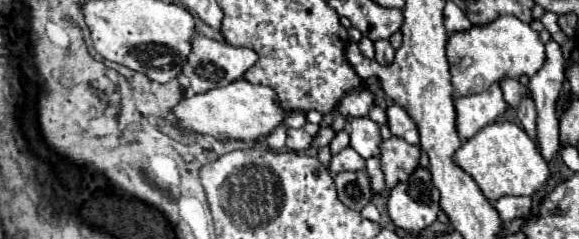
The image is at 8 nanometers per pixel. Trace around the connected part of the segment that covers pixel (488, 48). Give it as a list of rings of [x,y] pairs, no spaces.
[[[497,16],[485,26],[471,26],[469,30],[455,32],[447,38],[447,62],[451,66],[453,96],[471,96],[485,92],[491,84],[505,78],[519,78],[521,74],[533,76],[545,62],[545,44],[539,34],[515,16]]]

